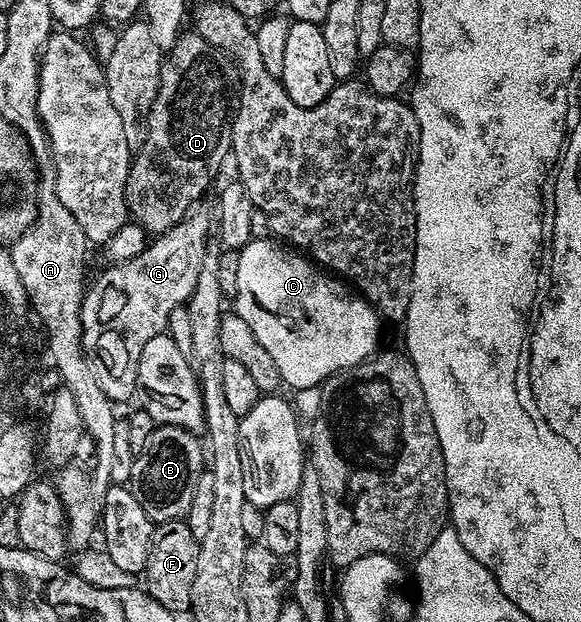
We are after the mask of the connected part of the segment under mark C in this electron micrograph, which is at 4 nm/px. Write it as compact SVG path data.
M253 238L238 249L238 253L234 315L245 318L249 330L253 330L253 338L257 338L257 342L269 350L273 362L277 362L279 379L284 385L288 384L291 388L319 386L330 376L354 370L361 361L376 355L380 347L381 317L368 300L364 300L358 291L352 290L342 279L320 270L306 255L271 238Z

